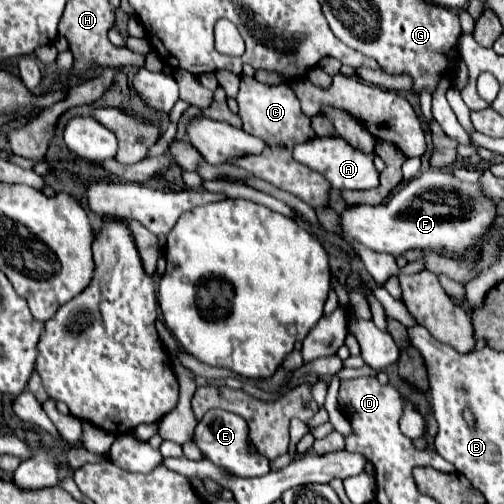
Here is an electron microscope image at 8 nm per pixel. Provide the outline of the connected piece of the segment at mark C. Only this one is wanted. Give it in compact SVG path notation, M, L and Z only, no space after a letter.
M244 74L240 80L240 92L238 92L236 100L240 106L238 114L240 114L242 124L244 124L242 128L254 136L264 138L266 150L258 156L246 156L244 160L232 160L232 164L238 164L238 166L254 172L258 178L274 184L276 188L282 188L286 192L296 194L298 198L308 202L312 208L326 206L330 184L318 172L312 172L310 168L298 164L290 152L290 148L294 144L314 136L314 132L310 128L310 118L306 114L302 114L300 102L298 102L294 90L290 88L290 84L280 82L280 84L270 86L270 84L264 84L260 80Z

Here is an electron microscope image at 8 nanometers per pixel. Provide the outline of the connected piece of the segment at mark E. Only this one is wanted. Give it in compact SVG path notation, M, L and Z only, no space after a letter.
M218 408L208 410L200 420L200 424L196 426L194 442L208 460L212 460L216 466L230 470L240 478L252 478L252 476L262 476L270 472L269 460L266 460L262 454L250 452L250 436L248 436L246 420L228 410L218 410Z

